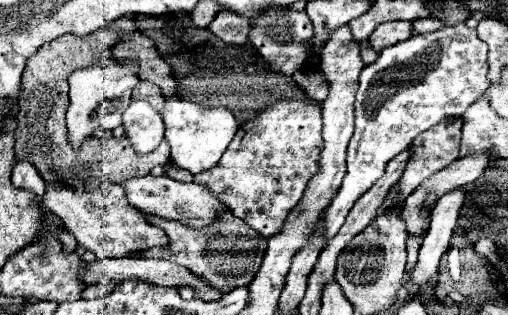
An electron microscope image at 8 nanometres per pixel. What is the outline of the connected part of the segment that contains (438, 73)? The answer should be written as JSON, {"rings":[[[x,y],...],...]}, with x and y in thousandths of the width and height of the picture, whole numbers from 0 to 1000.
{"rings":[[[902,76],[902,83],[874,83],[843,108],[811,108],[799,133],[756,152],[744,171],[740,197],[732,197],[728,210],[717,210],[709,235],[709,279],[701,292],[701,406],[685,463],[685,508],[681,508],[685,546],[677,559],[677,578],[665,616],[654,629],[650,654],[642,660],[642,686],[638,686],[642,768],[654,762],[657,743],[669,730],[697,641],[717,610],[724,610],[744,565],[756,559],[760,521],[780,489],[799,476],[823,425],[858,400],[870,375],[909,368],[917,343],[957,292],[965,267],[957,241],[961,235],[957,165],[961,165],[961,146],[937,114],[937,95],[925,95],[917,76]]]}

